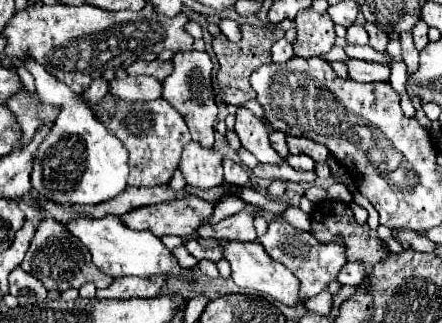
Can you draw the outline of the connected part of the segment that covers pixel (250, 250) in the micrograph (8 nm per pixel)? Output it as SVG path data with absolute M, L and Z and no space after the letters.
M221 239L221 247L225 249L225 259L231 263L231 269L233 269L231 277L239 287L253 289L257 293L267 293L267 295L275 297L277 301L281 301L287 307L301 305L301 299L299 299L299 285L301 283L299 283L299 279L287 267L283 267L283 263L271 259L263 251L263 245L259 241L241 243L241 241L225 241L225 239Z

